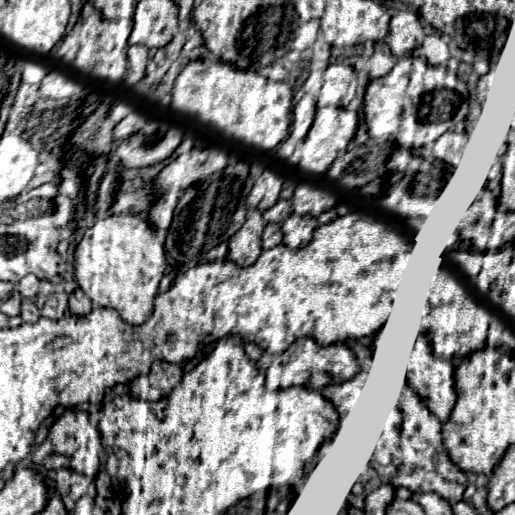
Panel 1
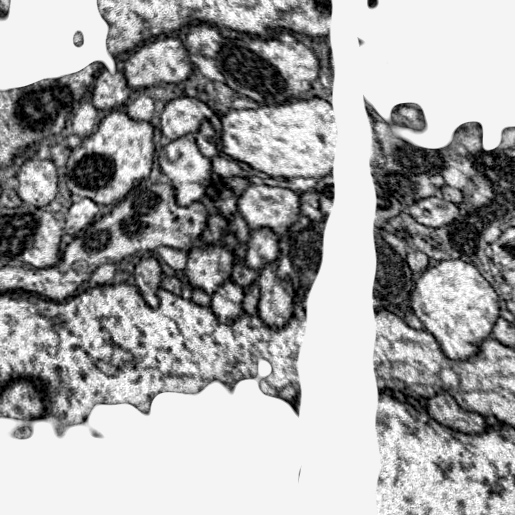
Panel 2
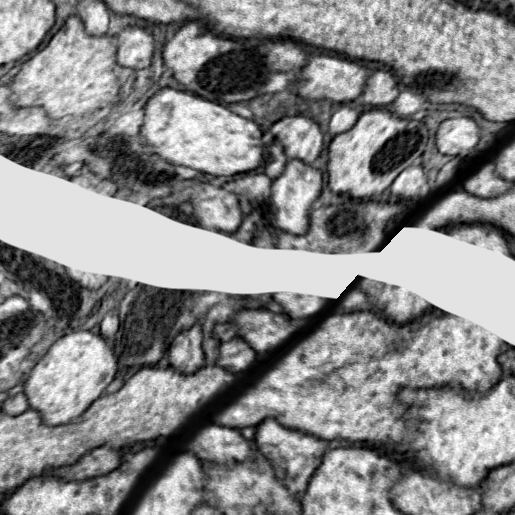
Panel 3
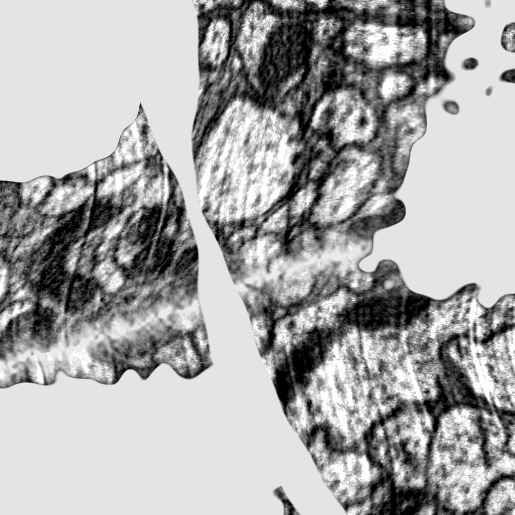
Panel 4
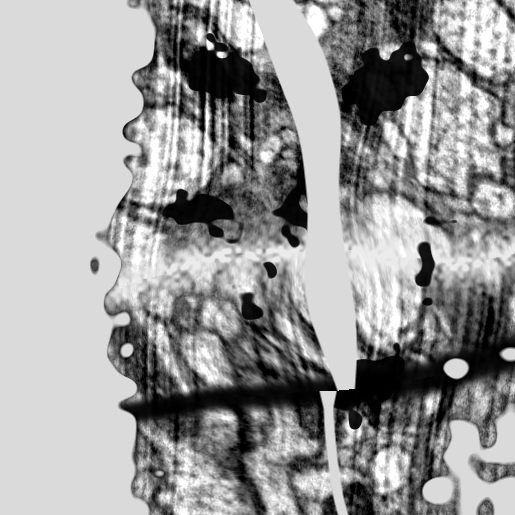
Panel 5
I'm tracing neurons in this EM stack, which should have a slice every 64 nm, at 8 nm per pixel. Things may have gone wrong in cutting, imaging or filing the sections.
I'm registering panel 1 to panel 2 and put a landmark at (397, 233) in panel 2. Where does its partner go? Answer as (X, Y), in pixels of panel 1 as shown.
(192, 171)

